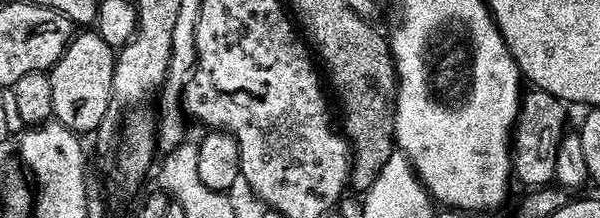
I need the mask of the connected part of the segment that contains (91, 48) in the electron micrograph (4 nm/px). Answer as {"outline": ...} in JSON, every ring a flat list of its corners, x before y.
{"outline":[[83,29,72,38,63,56,56,61,51,77,51,114,54,122,76,133,98,132,101,121,111,104,111,86,115,72,116,48,100,37,98,30]]}

